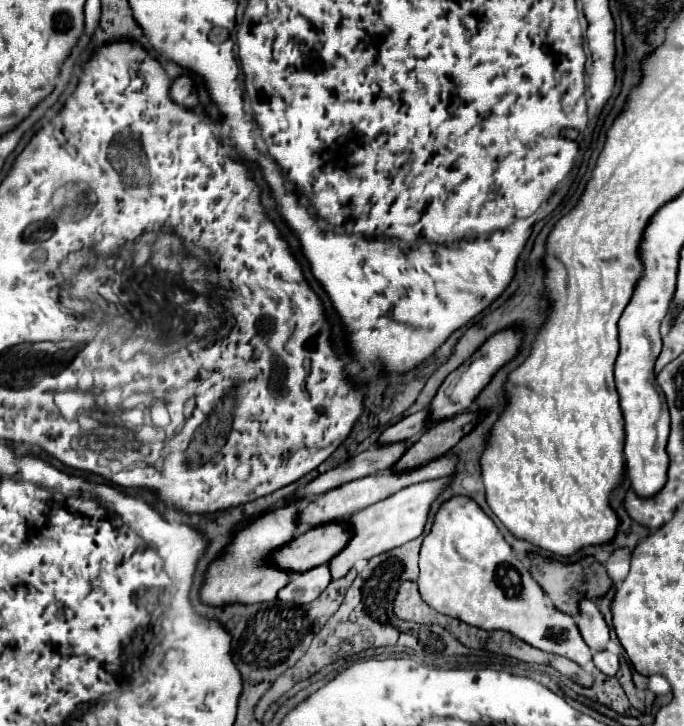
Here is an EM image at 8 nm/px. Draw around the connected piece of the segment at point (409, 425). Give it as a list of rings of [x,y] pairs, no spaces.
[[[420,411],[420,413],[404,417],[402,421],[394,423],[386,431],[382,431],[382,435],[378,437],[378,445],[392,445],[396,441],[414,443],[426,425],[426,419],[428,419],[428,411]]]

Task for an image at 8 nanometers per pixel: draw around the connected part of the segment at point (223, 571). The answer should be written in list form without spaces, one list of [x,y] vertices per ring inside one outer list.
[[[296,505],[282,507],[272,513],[266,513],[264,517],[256,519],[250,527],[236,533],[234,539],[224,547],[222,555],[208,565],[204,573],[204,583],[200,587],[200,601],[210,607],[224,607],[236,603],[252,605],[276,599],[278,591],[290,581],[292,573],[278,571],[266,559],[270,557],[268,553],[276,551],[276,547],[292,539],[292,533],[296,531],[296,515],[298,515]]]

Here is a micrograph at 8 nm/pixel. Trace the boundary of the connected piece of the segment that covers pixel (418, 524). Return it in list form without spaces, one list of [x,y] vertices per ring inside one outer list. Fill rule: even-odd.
[[[434,479],[434,481],[420,481],[416,485],[408,485],[400,489],[400,493],[394,493],[392,497],[378,501],[376,505],[370,505],[368,509],[362,509],[360,513],[354,513],[352,517],[348,517],[346,525],[352,529],[352,537],[348,545],[340,553],[336,553],[336,557],[332,557],[332,561],[328,563],[328,567],[332,569],[332,579],[344,577],[360,559],[372,559],[380,553],[392,551],[416,539],[424,531],[432,501],[440,495],[446,483],[448,483],[446,479]]]

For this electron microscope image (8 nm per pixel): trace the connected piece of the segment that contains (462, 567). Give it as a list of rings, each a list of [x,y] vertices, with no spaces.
[[[454,495],[452,499],[444,501],[440,505],[440,509],[434,517],[432,531],[424,537],[424,543],[420,549],[418,589],[420,589],[422,599],[438,613],[456,617],[468,625],[474,625],[474,627],[480,627],[486,631],[506,629],[512,635],[520,637],[522,641],[530,643],[532,647],[538,647],[542,651],[548,651],[554,655],[562,655],[582,667],[592,661],[592,649],[588,649],[588,645],[580,637],[576,621],[570,615],[566,615],[546,603],[544,591],[530,577],[530,571],[522,565],[522,561],[518,561],[512,555],[512,547],[506,543],[500,529],[482,511],[482,507],[466,495]]]

